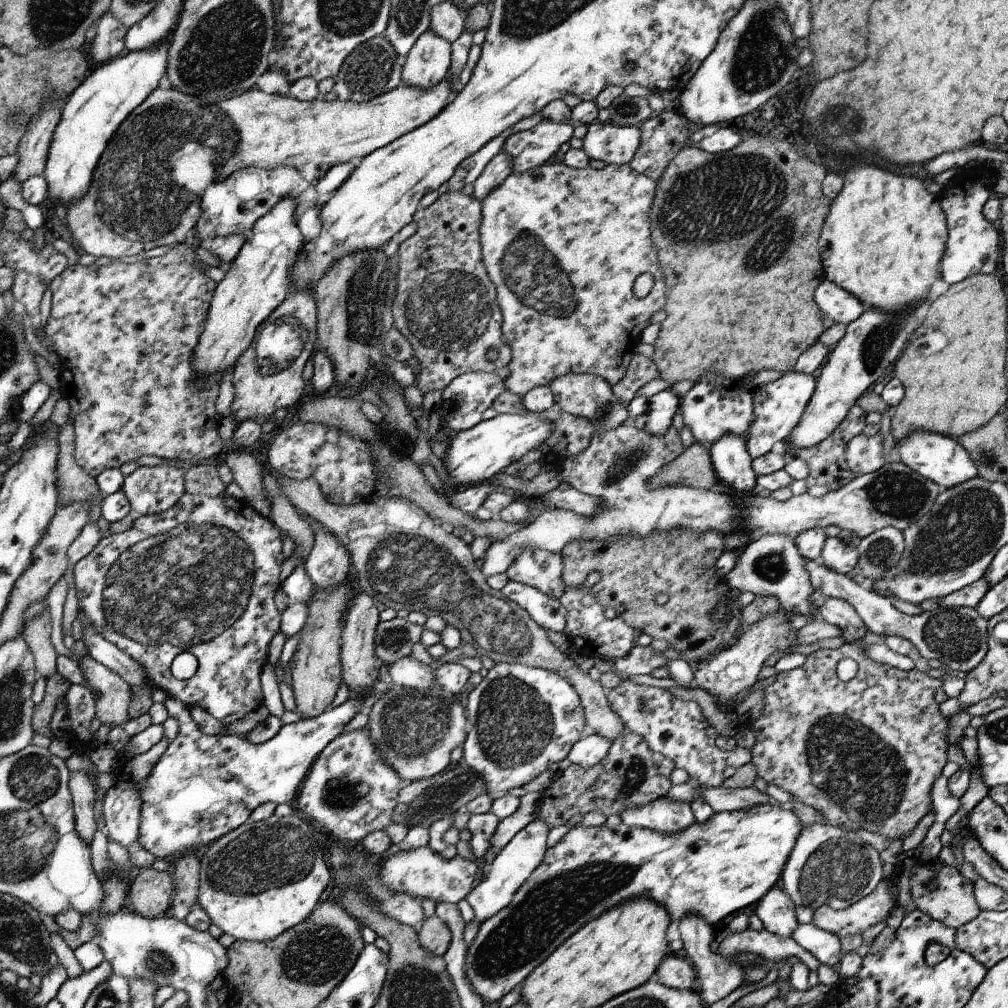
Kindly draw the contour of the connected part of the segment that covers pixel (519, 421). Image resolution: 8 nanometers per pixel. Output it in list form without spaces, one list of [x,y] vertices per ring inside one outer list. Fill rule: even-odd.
[[[528,411],[528,414],[500,414],[491,420],[481,421],[474,428],[449,437],[448,456],[443,463],[450,478],[459,487],[492,480],[494,474],[510,466],[532,449],[542,450],[546,438],[552,434],[552,422],[543,412]]]

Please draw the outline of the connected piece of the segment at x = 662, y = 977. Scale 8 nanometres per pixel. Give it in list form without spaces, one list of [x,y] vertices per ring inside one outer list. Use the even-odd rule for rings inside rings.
[[[683,954],[666,955],[666,958],[660,962],[656,974],[659,982],[666,987],[676,990],[696,989],[696,972],[690,962],[685,960]]]

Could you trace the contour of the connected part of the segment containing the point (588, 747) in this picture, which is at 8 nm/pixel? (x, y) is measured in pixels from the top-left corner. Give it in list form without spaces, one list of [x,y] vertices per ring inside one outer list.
[[[587,732],[583,738],[574,744],[566,758],[576,766],[590,768],[606,757],[610,746],[611,742],[608,742],[606,738],[602,738],[593,732]]]

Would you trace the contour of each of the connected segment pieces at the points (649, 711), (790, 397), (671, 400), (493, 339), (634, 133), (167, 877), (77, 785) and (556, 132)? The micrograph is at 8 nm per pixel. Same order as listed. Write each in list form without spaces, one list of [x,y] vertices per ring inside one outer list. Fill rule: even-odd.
[[[624,679],[616,688],[606,693],[606,698],[608,698],[610,708],[622,718],[622,722],[629,731],[638,734],[652,752],[658,752],[658,754],[670,758],[674,762],[675,768],[686,770],[690,781],[695,784],[702,787],[721,787],[725,780],[723,772],[728,766],[738,769],[751,762],[751,750],[746,750],[746,748],[736,746],[730,752],[720,750],[715,744],[720,728],[716,724],[710,726],[697,702],[683,701],[672,694],[670,690],[639,685],[629,679]]]
[[[789,371],[782,378],[753,390],[754,422],[746,430],[744,436],[748,453],[753,460],[781,446],[783,441],[790,436],[790,432],[798,426],[815,389],[816,378],[812,374]]]
[[[672,388],[651,397],[635,397],[628,407],[629,420],[648,434],[664,436],[680,408],[680,399]]]
[[[452,190],[452,192],[446,192],[442,194],[434,204],[429,204],[428,207],[424,209],[418,209],[414,214],[413,222],[416,223],[418,230],[412,234],[412,237],[404,240],[404,242],[399,242],[398,258],[400,258],[400,264],[398,264],[397,273],[397,289],[396,296],[394,297],[392,304],[392,316],[394,318],[393,326],[396,326],[404,338],[410,342],[412,349],[414,350],[413,356],[416,360],[420,362],[420,374],[416,376],[418,380],[418,390],[425,395],[427,392],[432,392],[433,390],[442,390],[451,384],[458,376],[465,373],[470,373],[473,371],[483,371],[486,373],[500,373],[503,369],[506,369],[510,360],[512,360],[512,350],[510,346],[504,342],[504,336],[502,336],[502,324],[503,318],[502,310],[498,306],[497,298],[498,294],[496,291],[496,286],[494,282],[490,280],[488,272],[483,264],[483,256],[481,252],[481,244],[479,238],[479,229],[481,224],[482,214],[481,214],[481,201],[476,200],[474,196],[464,195],[460,190]],[[494,348],[498,352],[498,358],[494,362],[489,362],[486,358],[488,350]]]
[[[594,121],[584,136],[583,150],[590,159],[606,164],[626,164],[636,154],[642,134],[640,127],[620,127]]]
[[[141,866],[137,868],[130,886],[130,909],[145,918],[157,918],[169,914],[175,894],[173,876],[168,871]]]
[[[82,770],[71,774],[68,785],[72,794],[76,832],[86,844],[90,845],[98,830],[94,815],[96,796],[93,781],[88,772]]]
[[[543,119],[526,132],[512,134],[504,142],[502,152],[510,154],[514,160],[513,172],[532,171],[532,168],[546,164],[562,144],[573,138],[574,125],[572,121],[554,122]]]

